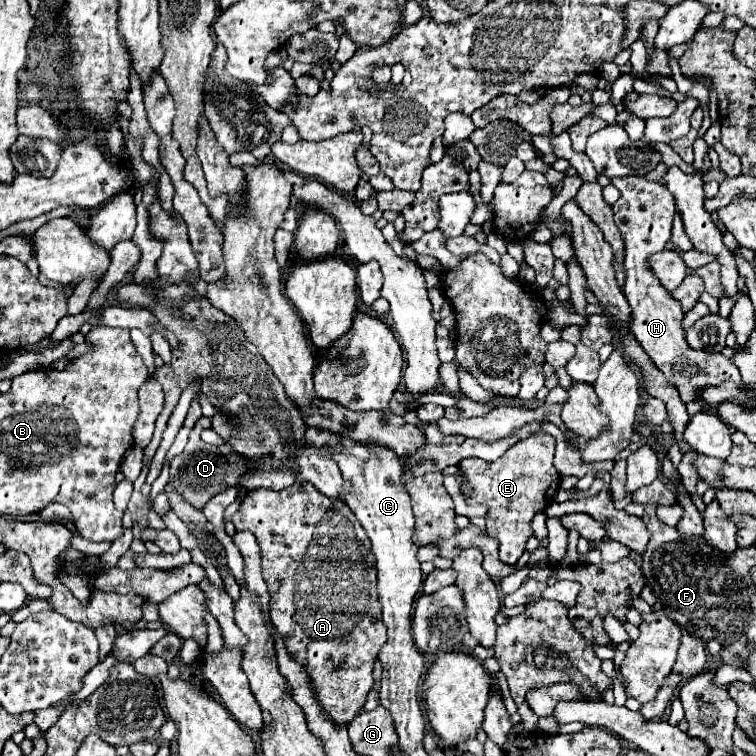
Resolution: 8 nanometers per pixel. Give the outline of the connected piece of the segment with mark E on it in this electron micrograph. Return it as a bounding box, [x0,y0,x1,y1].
[459,433,559,565]

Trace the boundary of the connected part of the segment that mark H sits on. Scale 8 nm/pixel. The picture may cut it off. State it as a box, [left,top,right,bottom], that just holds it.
[611,177,743,403]

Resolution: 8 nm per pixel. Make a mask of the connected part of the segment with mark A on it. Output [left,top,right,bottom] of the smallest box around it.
[231,483,387,725]

